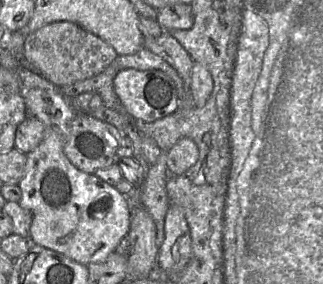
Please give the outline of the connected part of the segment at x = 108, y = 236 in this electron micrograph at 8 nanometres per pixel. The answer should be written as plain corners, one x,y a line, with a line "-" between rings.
23,86
21,94
27,117
32,115
45,125
41,143
26,154
26,171
18,184
21,190
18,203
32,215
30,242
83,265
103,261
115,252
121,239
128,236
133,205
115,186
95,174
79,170
65,156
64,145
70,135
71,122
77,114
67,97
60,91
24,89

